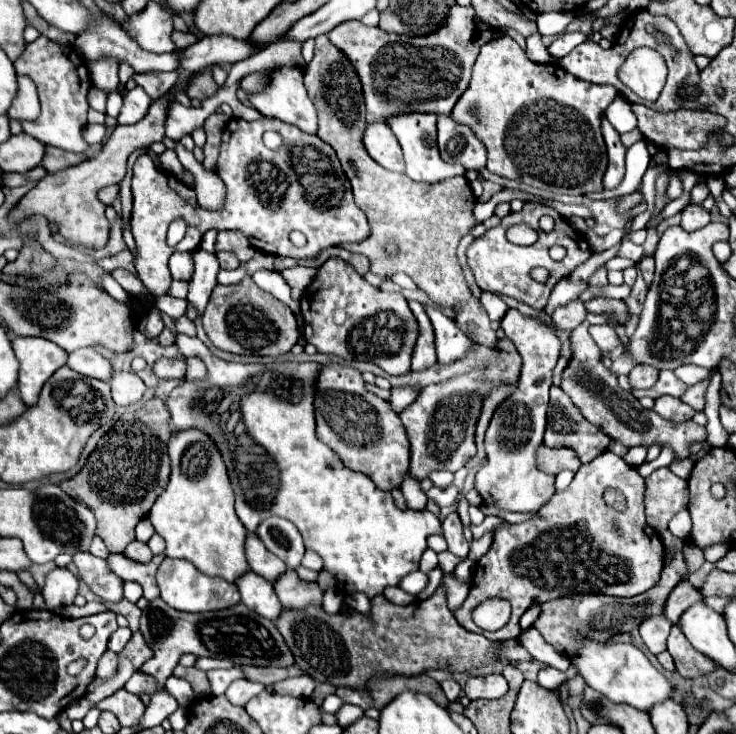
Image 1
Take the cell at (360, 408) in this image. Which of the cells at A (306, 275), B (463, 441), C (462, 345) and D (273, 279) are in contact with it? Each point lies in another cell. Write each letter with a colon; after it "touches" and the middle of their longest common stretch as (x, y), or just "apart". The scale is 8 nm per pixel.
A: apart
B: touches (408, 440)
C: apart
D: apart

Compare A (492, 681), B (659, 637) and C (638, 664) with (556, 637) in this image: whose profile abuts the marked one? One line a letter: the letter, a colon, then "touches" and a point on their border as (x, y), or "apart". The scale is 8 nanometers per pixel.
A: apart
B: touches (649, 616)
C: touches (588, 640)

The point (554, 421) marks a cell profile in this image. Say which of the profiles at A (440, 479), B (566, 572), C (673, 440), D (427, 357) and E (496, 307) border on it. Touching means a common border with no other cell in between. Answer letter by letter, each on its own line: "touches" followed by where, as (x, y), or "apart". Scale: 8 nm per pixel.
A: apart
B: touches (593, 458)
C: touches (583, 414)
D: apart
E: apart

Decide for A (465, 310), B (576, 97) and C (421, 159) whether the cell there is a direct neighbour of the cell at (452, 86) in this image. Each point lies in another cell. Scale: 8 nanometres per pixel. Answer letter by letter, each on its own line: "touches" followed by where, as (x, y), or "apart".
A: touches (354, 72)
B: touches (471, 71)
C: touches (413, 113)

